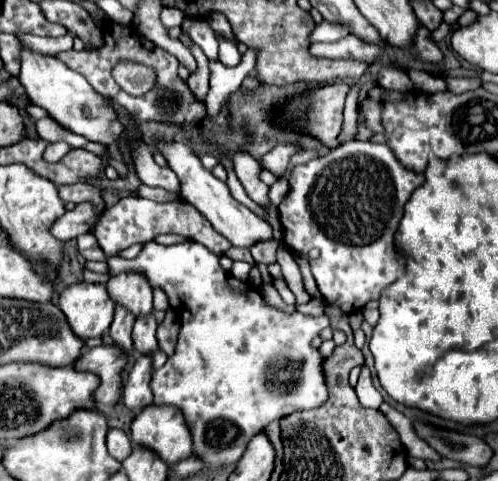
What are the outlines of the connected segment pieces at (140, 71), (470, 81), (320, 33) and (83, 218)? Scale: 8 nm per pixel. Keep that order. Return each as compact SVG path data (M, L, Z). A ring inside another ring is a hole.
M134 62L116 64L116 68L112 70L112 76L118 82L118 86L132 96L146 94L154 84L154 70Z
M446 78L446 82L448 82L448 90L454 92L454 94L474 90L474 88L480 86L478 78Z
M322 22L322 24L318 24L318 26L310 32L310 40L312 40L312 42L336 42L336 40L344 38L346 34L348 34L348 28L346 28L346 26Z
M78 204L74 210L70 210L64 216L60 216L50 226L50 232L60 242L66 242L66 240L78 238L80 234L86 234L94 224L96 224L96 220L94 220L92 204Z

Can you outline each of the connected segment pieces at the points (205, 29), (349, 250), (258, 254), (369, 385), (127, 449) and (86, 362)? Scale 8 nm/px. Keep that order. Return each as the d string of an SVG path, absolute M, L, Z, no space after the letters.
M186 16L184 22L182 22L182 30L188 32L190 40L196 42L204 50L208 60L218 58L218 42L216 42L214 32L212 32L212 28L208 26L206 20L192 20L192 18Z
M346 142L328 154L298 164L288 178L288 192L280 202L280 222L284 244L296 254L310 254L318 250L318 258L310 260L314 280L326 304L338 306L344 312L360 310L368 300L378 300L380 292L404 272L404 258L394 250L394 232L404 214L404 204L410 194L424 182L424 174L406 170L386 144Z
M270 240L270 242L260 242L256 246L252 246L252 258L254 262L258 264L274 264L276 262L276 250L278 250L278 242L276 240Z
M366 366L362 368L362 374L360 374L358 384L356 384L354 390L356 390L356 396L358 396L358 400L364 408L380 408L382 394L376 390L376 386L372 382L372 374Z
M112 428L108 432L108 452L118 460L118 462L124 462L130 454L132 454L132 442L128 438L128 434L124 430L118 430L118 428Z
M96 346L84 352L74 368L76 370L90 370L98 374L100 386L94 390L94 400L98 406L114 406L122 394L120 372L126 364L126 356L116 346Z

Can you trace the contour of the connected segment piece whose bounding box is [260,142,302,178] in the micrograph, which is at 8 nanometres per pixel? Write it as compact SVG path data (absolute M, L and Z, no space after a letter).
M278 142L268 154L264 154L262 158L260 158L260 164L262 164L262 168L266 168L266 170L270 170L274 176L284 176L286 174L286 170L288 170L288 164L290 164L290 158L294 156L294 154L298 154L302 148L300 146L296 146L296 144L292 144L292 142Z

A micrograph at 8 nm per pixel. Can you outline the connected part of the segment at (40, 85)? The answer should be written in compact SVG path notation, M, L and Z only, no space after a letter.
M24 48L22 52L22 68L20 68L20 84L24 86L32 104L42 106L48 114L60 122L64 128L72 130L74 134L84 136L90 142L100 142L104 146L118 144L124 138L124 126L120 126L116 112L110 108L108 100L100 96L78 72L72 72L64 62L42 56Z

